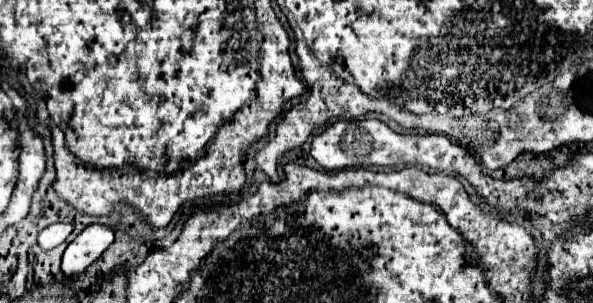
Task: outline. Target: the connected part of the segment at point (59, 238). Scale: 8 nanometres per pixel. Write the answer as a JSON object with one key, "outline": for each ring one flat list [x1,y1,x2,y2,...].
{"outline":[[51,224,37,236,37,244,41,250,51,250,65,242,65,238,71,234,73,224]]}

